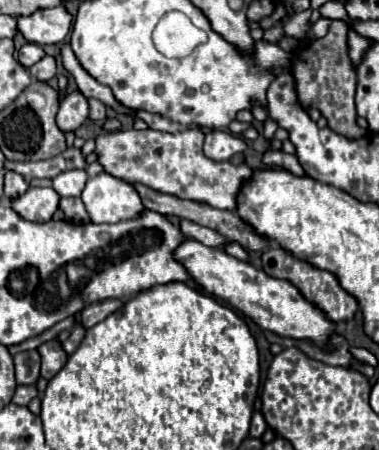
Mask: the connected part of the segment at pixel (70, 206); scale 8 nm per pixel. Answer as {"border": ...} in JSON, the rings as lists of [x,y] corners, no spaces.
{"border":[[[67,197],[61,198],[59,201],[59,207],[63,209],[65,217],[73,223],[89,223],[89,215],[85,211],[85,205],[79,197]]]}

